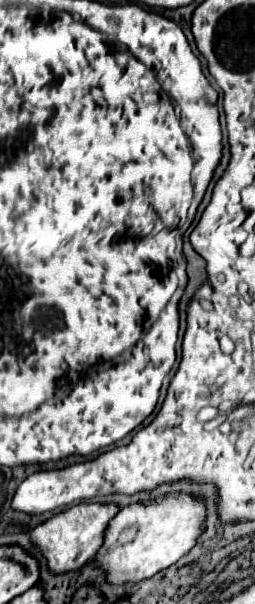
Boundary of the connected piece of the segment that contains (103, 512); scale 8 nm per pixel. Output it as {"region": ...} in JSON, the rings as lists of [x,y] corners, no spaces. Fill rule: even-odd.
{"region":[[[80,503],[62,513],[52,515],[48,521],[40,523],[30,531],[32,543],[38,545],[48,559],[48,567],[54,573],[64,573],[72,569],[80,569],[94,553],[102,547],[102,533],[106,533],[106,525],[110,517],[118,513],[118,505],[114,503]]]}

